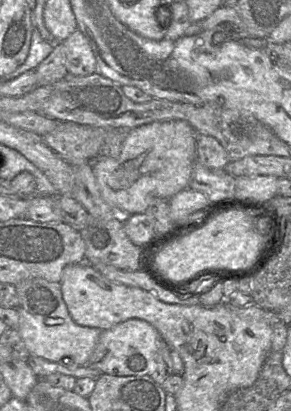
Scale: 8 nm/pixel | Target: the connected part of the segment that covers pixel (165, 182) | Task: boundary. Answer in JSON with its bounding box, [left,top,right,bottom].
[93,120,197,215]

